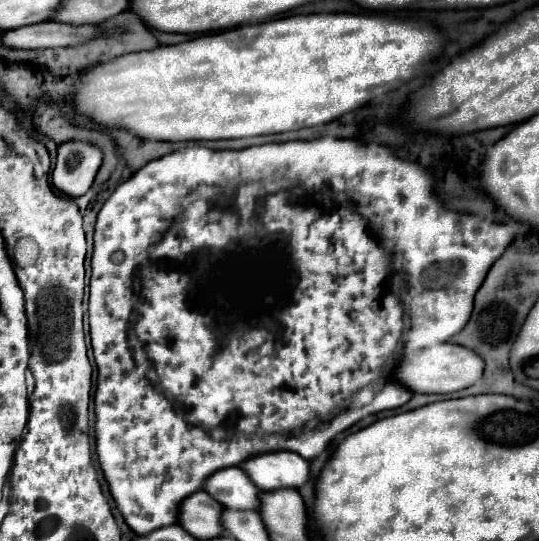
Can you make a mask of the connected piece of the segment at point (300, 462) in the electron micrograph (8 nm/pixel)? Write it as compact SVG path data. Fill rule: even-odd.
M291 451L265 453L241 463L241 469L261 491L299 489L309 481L309 461Z

